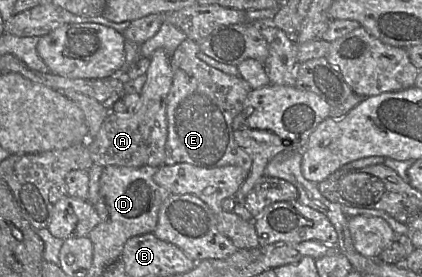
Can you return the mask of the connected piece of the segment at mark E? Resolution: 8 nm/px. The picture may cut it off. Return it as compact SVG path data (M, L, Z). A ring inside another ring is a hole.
M186 38L171 56L173 80L167 103L168 137L165 165L190 163L213 168L239 166L250 172L252 157L235 141L233 120L252 87L243 78L226 74L197 57L199 44Z

